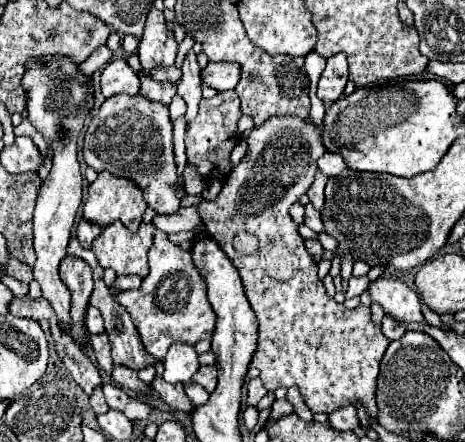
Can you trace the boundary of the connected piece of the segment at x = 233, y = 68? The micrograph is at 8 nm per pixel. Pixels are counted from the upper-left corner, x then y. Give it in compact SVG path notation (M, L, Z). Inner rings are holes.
M208 62L206 68L202 68L202 82L216 90L232 90L240 80L240 68L238 64L230 62Z

